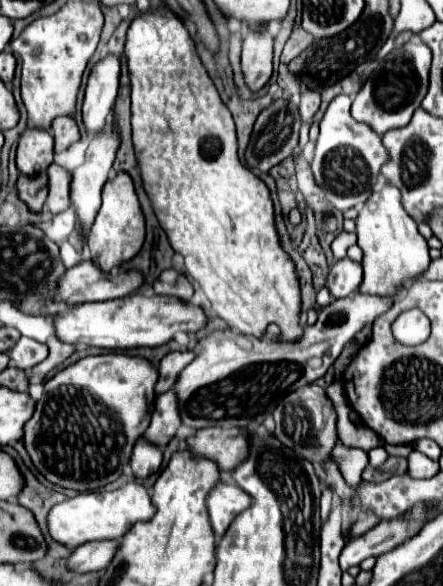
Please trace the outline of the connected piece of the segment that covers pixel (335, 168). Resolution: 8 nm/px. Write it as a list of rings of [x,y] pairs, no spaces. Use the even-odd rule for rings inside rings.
[[[337,96],[329,104],[321,120],[321,132],[315,146],[315,158],[311,164],[317,186],[325,190],[327,200],[335,210],[363,206],[373,192],[381,166],[389,160],[381,136],[375,130],[367,128],[367,124],[359,124],[357,120],[353,120],[349,108],[351,108],[349,96]]]

